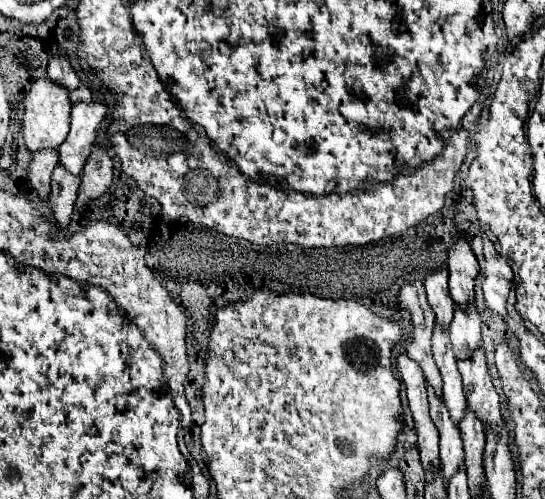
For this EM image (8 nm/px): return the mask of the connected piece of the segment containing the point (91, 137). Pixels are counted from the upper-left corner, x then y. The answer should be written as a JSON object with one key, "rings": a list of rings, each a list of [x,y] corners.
{"rings":[[[91,99],[87,103],[75,103],[71,111],[71,131],[59,147],[59,163],[73,175],[81,173],[97,139],[97,129],[107,117],[107,103]]]}

